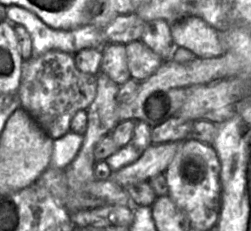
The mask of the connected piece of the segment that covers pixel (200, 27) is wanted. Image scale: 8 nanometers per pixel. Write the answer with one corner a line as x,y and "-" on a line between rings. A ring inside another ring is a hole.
197,16
172,24
171,37
175,46
192,51
198,58
213,58
225,53
219,30

